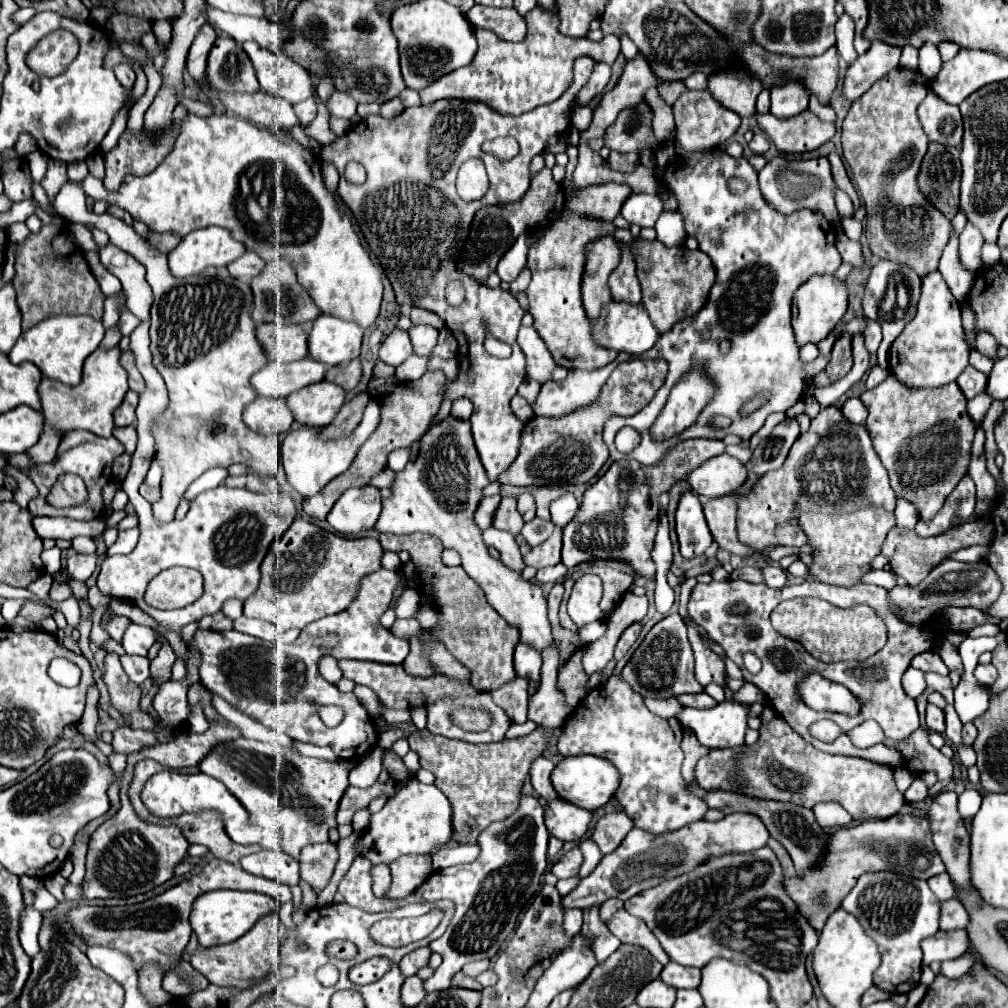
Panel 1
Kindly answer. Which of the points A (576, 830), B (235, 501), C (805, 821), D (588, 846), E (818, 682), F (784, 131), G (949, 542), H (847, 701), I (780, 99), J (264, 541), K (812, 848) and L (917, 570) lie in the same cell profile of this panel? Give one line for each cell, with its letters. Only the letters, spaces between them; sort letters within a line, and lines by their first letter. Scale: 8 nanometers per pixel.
A
B J
C K
D
E H
F
G L
I

